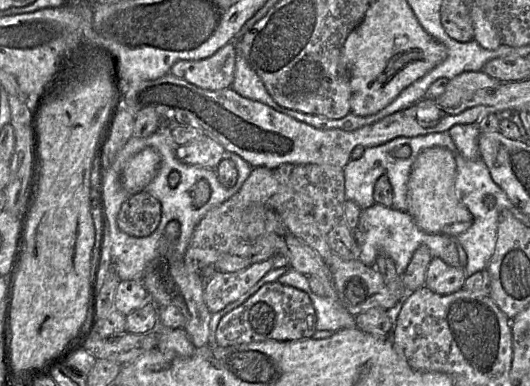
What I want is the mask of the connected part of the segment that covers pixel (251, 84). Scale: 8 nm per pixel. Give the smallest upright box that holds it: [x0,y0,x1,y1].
[230,40,284,114]

